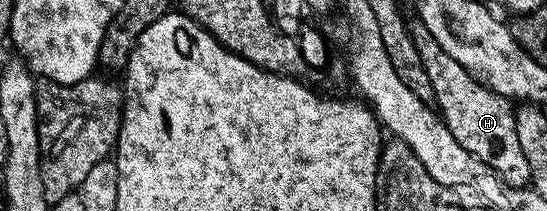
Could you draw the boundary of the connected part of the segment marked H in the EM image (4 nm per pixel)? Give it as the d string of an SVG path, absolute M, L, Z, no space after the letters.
M415 27L412 35L420 50L424 70L428 70L428 78L432 82L434 104L452 138L456 138L456 142L460 142L460 146L464 146L468 154L480 158L480 162L488 165L508 186L527 187L530 184L528 158L524 158L520 138L516 138L515 109L511 101L481 83L474 73L460 66L456 58L444 54L444 50L440 50L426 28Z

